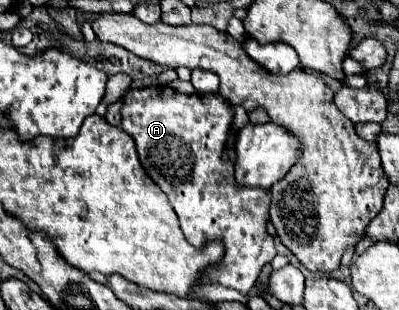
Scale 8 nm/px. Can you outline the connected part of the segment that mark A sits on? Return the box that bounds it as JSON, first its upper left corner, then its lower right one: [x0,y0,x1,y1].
[121,85,277,293]

